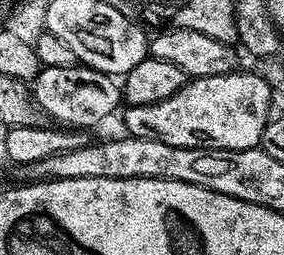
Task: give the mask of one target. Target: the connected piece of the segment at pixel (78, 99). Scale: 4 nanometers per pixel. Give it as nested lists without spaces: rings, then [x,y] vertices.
[[[78,63],[75,66],[44,66],[31,82],[31,96],[38,109],[46,118],[53,117],[62,126],[89,127],[105,121],[122,104],[121,85],[110,74],[90,69],[88,65]]]

